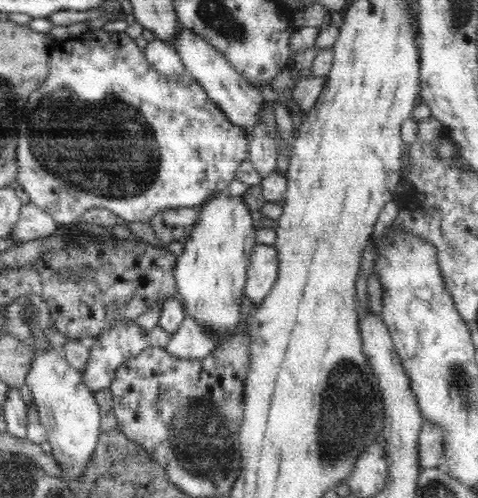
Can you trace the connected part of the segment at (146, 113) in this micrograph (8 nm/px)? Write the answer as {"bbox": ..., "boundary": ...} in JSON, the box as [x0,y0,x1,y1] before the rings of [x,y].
{"bbox":[16,29,249,225],"boundary":[[[88,29],[77,37],[54,40],[50,50],[48,78],[36,90],[24,108],[24,128],[20,128],[17,157],[18,172],[16,178],[22,184],[28,199],[45,210],[61,225],[77,224],[80,216],[90,208],[107,208],[110,212],[128,222],[149,222],[155,212],[167,208],[196,207],[220,191],[227,192],[234,179],[235,172],[247,160],[249,138],[244,128],[234,125],[226,113],[208,97],[206,90],[195,83],[188,75],[162,75],[148,62],[145,50],[138,48],[134,39],[126,32],[106,32],[106,30]]]}

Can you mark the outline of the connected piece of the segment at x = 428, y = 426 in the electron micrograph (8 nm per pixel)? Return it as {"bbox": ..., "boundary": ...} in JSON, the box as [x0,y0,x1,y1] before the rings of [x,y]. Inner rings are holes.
{"bbox":[418,420,444,470],"boundary":[[[429,420],[422,423],[418,435],[418,458],[420,470],[431,469],[437,466],[442,456],[444,444],[444,429],[436,426]]]}

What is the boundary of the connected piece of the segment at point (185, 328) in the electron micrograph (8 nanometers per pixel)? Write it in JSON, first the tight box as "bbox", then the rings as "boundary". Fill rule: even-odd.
{"bbox":[165,317,218,359],"boundary":[[[187,317],[173,333],[165,349],[178,359],[201,359],[218,345],[218,335]]]}

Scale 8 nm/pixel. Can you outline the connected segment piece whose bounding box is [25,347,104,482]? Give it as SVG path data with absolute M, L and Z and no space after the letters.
M53 347L38 351L29 364L25 384L32 391L33 404L39 419L47 430L47 441L56 455L65 482L77 479L95 451L100 436L100 420L104 414L98 406L95 393L81 379L80 371L72 367Z

